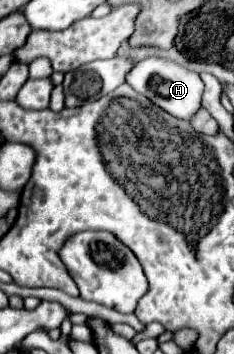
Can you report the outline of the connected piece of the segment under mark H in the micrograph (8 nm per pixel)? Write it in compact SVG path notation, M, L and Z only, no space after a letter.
M149 57L149 59L141 61L139 65L135 65L129 71L127 83L133 89L137 89L137 93L143 93L155 105L159 105L163 111L171 113L177 119L191 121L193 115L201 109L201 95L203 95L203 81L201 81L201 77L195 71L189 71L189 69L169 61L169 59Z

